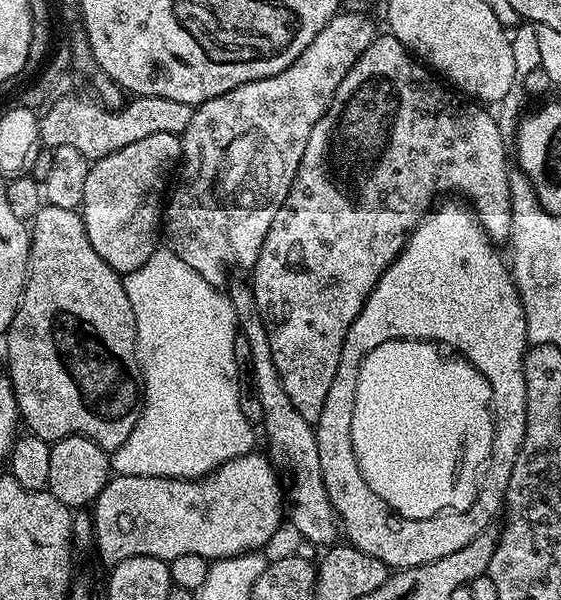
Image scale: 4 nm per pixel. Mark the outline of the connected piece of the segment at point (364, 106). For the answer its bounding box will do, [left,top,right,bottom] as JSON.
[250,36,512,423]

